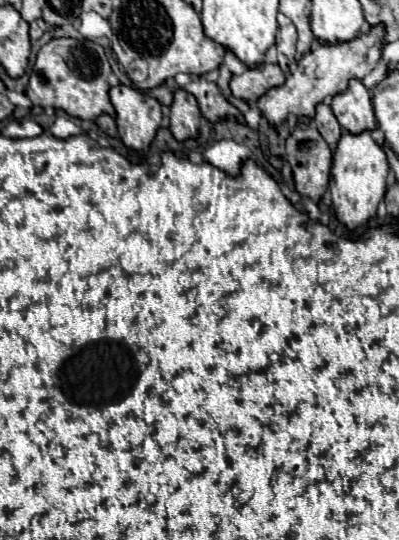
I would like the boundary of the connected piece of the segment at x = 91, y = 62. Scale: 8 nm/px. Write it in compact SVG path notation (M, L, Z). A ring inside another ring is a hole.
M53 39L37 53L33 73L27 85L27 97L33 105L63 109L71 117L95 121L101 115L115 117L115 109L109 101L109 75L111 67L103 53L103 47L87 39Z

